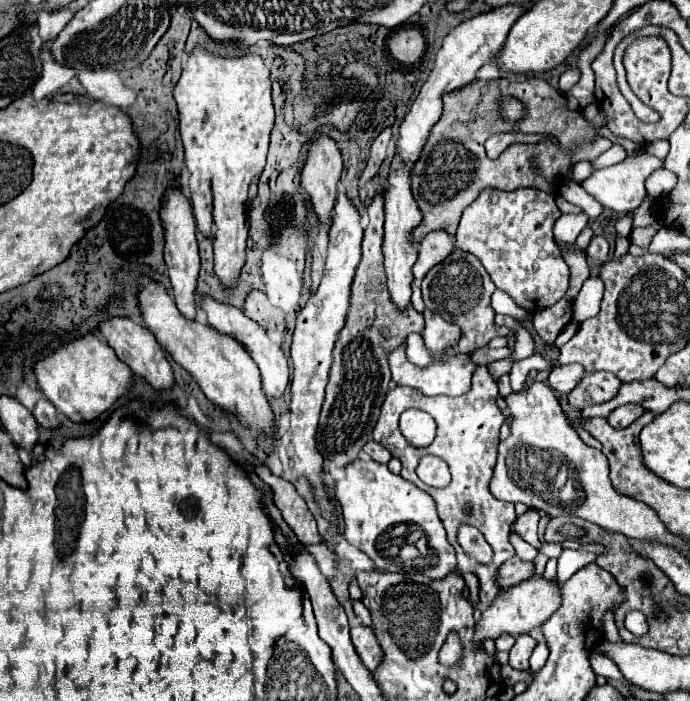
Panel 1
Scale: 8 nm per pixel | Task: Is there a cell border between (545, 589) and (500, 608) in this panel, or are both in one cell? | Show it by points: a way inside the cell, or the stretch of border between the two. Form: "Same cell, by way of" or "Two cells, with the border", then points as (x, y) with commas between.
Same cell, by way of (527, 600)

